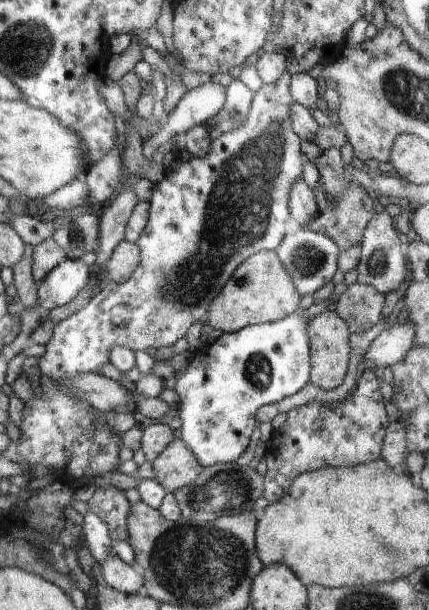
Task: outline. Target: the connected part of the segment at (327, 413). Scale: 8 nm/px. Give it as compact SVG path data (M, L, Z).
M364 368L358 375L354 390L344 401L333 405L314 401L290 410L286 422L278 430L273 430L268 442L268 454L272 460L267 462L262 497L270 504L280 500L292 480L321 467L352 467L379 459L388 427L385 409L386 402L375 370Z

